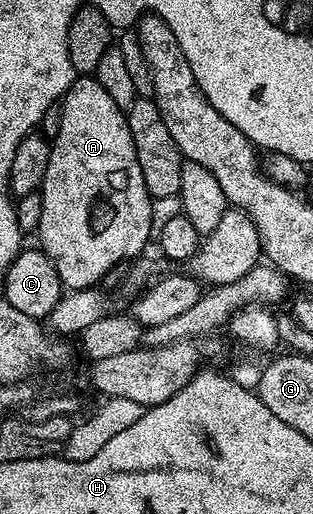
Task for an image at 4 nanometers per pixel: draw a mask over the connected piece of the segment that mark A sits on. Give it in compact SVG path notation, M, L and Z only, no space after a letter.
M82 74L77 78L71 79L70 88L66 92L65 96L62 97L61 101L62 106L62 117L60 118L60 134L56 134L52 137L52 143L50 145L50 157L48 158L48 174L44 174L44 182L42 183L42 187L40 189L42 193L42 209L40 210L40 226L38 227L36 233L36 239L39 240L37 243L40 245L41 251L46 253L47 258L52 262L52 266L56 266L56 274L60 274L60 282L62 283L63 289L66 290L77 290L79 288L92 288L95 287L99 282L98 280L102 280L106 275L109 274L110 271L113 270L117 264L122 264L125 260L133 261L135 258L133 256L138 256L142 251L146 248L146 243L151 243L152 240L152 197L148 194L148 186L144 186L144 174L140 174L140 162L136 158L136 146L132 142L132 130L128 130L128 122L126 121L126 113L120 106L116 106L116 102L112 102L111 96L108 95L107 92L104 91L104 86L100 86L100 82L95 80L93 75L90 74Z

